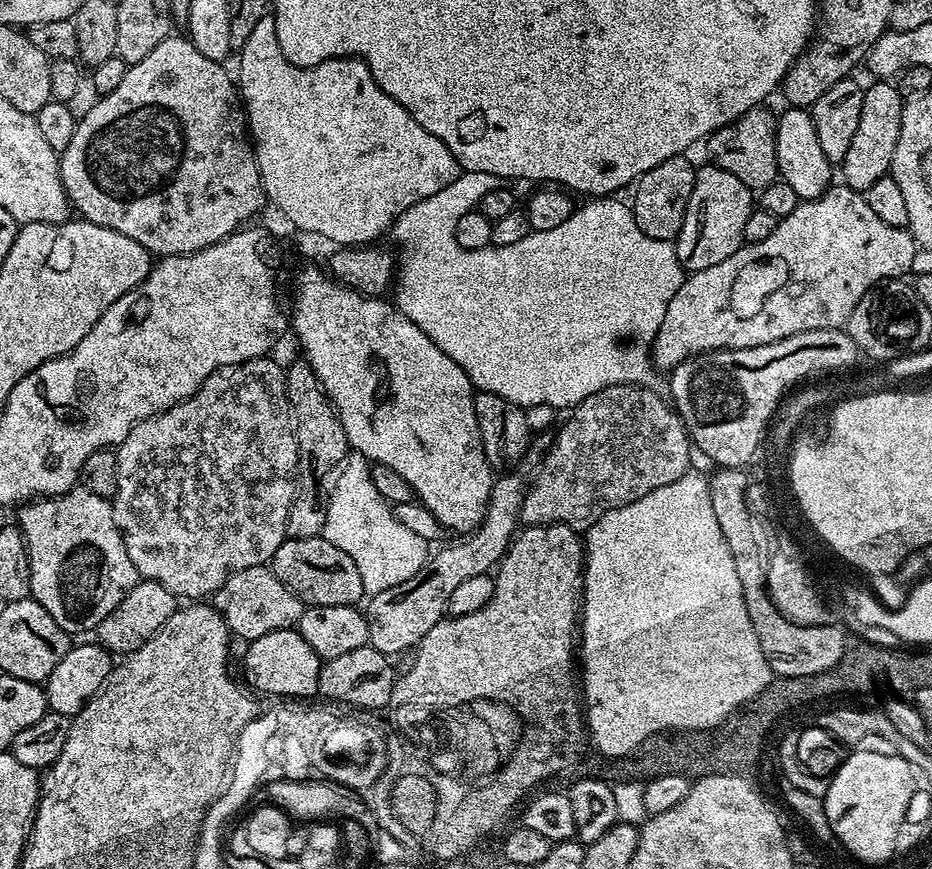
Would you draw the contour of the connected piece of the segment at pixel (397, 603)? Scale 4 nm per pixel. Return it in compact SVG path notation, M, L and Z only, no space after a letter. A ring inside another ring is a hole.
M508 470L493 479L488 510L484 513L484 521L475 532L457 539L460 540L457 544L445 543L441 552L433 551L429 555L418 574L414 574L414 578L406 578L406 582L390 586L390 590L375 593L367 601L368 644L371 647L385 654L404 652L407 648L415 649L422 637L437 622L445 619L451 592L459 584L466 582L466 578L487 576L499 565L517 535L516 524L521 523L520 511L526 491L526 480L518 473L516 470Z

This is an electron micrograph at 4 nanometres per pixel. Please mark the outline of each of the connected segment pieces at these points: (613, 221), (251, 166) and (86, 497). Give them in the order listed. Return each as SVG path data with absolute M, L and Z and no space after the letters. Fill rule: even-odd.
M461 171L456 180L450 182L450 186L442 186L438 194L422 198L422 202L410 206L396 219L390 229L390 236L400 243L400 258L398 254L398 267L394 272L396 309L406 314L406 318L410 318L410 322L414 322L414 326L418 326L418 330L422 330L422 334L426 334L426 338L430 338L434 346L442 350L442 354L454 358L454 362L458 362L458 366L466 370L473 389L498 394L498 398L506 398L506 402L523 409L530 406L550 406L557 410L571 410L586 398L590 398L590 394L598 394L598 390L606 386L655 385L658 372L652 363L652 342L666 318L666 306L670 306L670 298L678 294L686 279L685 270L678 262L675 243L642 234L642 230L638 230L638 222L634 222L631 207L625 201L623 204L622 201L616 200L620 198L592 198L584 202L581 208L579 205L573 210L570 218L562 222L562 226L554 226L554 230L531 231L526 238L522 238L522 242L513 242L510 246L491 243L482 250L466 250L466 246L458 246L454 238L454 226L458 226L458 218L473 211L479 205L482 194L486 194L491 188L501 187L501 184L494 174Z
M169 34L165 40L158 42L142 62L129 67L126 78L122 78L117 88L110 90L110 94L100 96L97 104L85 116L81 115L76 122L74 138L70 138L70 146L59 153L60 176L65 194L71 207L83 219L98 226L106 226L118 230L118 234L126 234L126 238L134 238L153 257L181 256L190 252L197 252L206 246L212 246L231 232L237 231L241 226L247 225L251 216L256 216L266 208L264 183L258 170L256 149L248 130L248 121L244 106L238 91L237 81L224 69L225 65L218 60L206 58L206 54L198 54L192 41L183 35Z
M77 486L61 496L45 496L25 503L19 512L18 527L30 558L31 599L40 603L46 614L50 614L50 618L69 634L91 633L142 579L134 562L130 562L130 554L126 554L124 539L114 522L111 499L90 494L90 490Z

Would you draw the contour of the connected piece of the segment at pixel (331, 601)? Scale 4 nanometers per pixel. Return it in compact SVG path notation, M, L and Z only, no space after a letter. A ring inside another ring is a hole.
M323 534L314 538L284 539L282 546L278 546L273 554L270 567L278 582L286 585L308 606L356 606L366 596L362 574L358 574L358 566L354 566L350 554L338 550L338 546L334 546L334 542L327 540Z

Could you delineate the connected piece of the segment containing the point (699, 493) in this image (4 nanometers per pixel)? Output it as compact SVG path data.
M689 470L686 474L682 474L682 478L677 478L674 482L667 483L666 486L658 486L658 490L650 490L650 494L646 494L626 506L618 506L618 510L610 510L606 514L602 514L602 518L598 518L598 522L594 522L594 526L586 533L584 595L582 597L582 623L578 628L578 648L579 651L580 648L584 651L584 660L582 656L582 696L586 701L586 732L590 740L593 740L592 744L595 748L604 749L604 752L624 752L624 748L632 748L632 744L636 744L636 740L640 740L640 736L648 736L648 732L652 732L652 728L664 728L665 725L712 724L712 721L724 716L724 713L728 712L733 704L744 700L744 697L751 696L767 680L768 672L764 660L761 659L760 650L757 648L756 640L753 639L752 628L749 628L748 618L744 614L744 605L741 603L738 574L734 570L734 558L730 554L730 546L726 546L726 538L722 538L722 526L718 526L718 517L714 515L714 505L710 502L708 481L707 475Z

